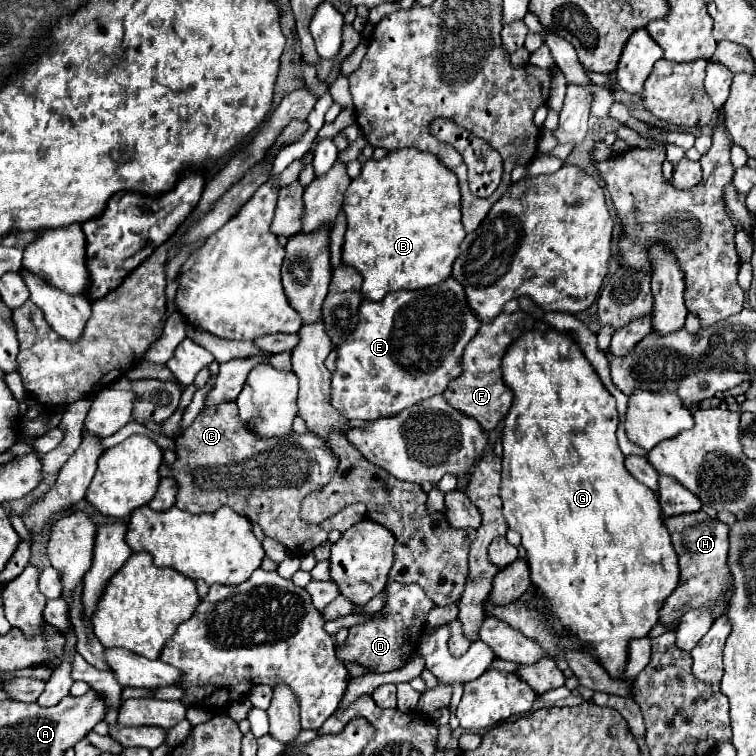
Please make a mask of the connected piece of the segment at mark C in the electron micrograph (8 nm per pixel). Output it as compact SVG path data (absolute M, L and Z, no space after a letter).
M225 402L225 404L219 404L217 408L203 408L199 412L199 416L195 418L195 422L181 436L175 438L175 452L177 452L177 460L171 466L161 464L159 474L175 478L183 486L183 510L193 512L193 514L203 514L203 512L215 512L221 506L231 506L235 512L239 512L239 514L247 516L251 522L259 524L261 530L265 532L265 536L279 540L281 544L285 544L287 550L295 550L291 554L311 552L315 546L319 546L327 540L331 530L345 532L353 524L363 520L363 514L365 514L363 504L345 508L341 512L339 520L325 520L321 524L311 524L311 522L301 520L299 506L301 506L303 498L307 494L323 490L327 486L327 482L333 478L333 474L337 470L335 462L339 462L339 460L335 458L331 448L323 446L323 442L319 442L319 438L315 438L309 432L291 434L291 438L279 438L279 440L275 440L275 438L259 440L259 438L251 436L249 430L243 428L243 424L239 422L235 402Z

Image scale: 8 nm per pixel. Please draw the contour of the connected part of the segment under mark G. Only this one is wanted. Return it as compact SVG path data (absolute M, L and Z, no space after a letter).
M529 330L523 332L517 340L511 342L507 348L503 360L501 360L501 376L505 386L513 392L513 406L509 414L505 416L505 428L501 434L503 440L503 470L501 470L501 500L503 500L503 516L507 520L507 526L521 534L521 544L527 550L527 564L531 570L531 582L539 588L541 594L547 596L551 602L551 608L555 610L555 616L561 620L561 624L569 630L573 630L583 642L595 648L599 664L607 668L609 674L615 674L619 678L619 670L623 670L623 662L627 662L627 642L631 638L647 636L647 632L657 624L657 612L663 606L663 598L675 590L679 582L679 566L677 566L677 554L671 546L671 538L667 528L661 520L659 510L659 498L653 490L631 478L627 468L623 466L625 456L621 454L615 438L617 430L617 408L615 398L601 382L599 374L591 366L591 362L585 358L583 350L579 348L577 340L571 336L571 332L559 332L559 330Z

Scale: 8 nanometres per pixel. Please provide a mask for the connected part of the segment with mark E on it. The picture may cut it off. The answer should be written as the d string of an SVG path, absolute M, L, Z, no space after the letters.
M447 278L439 286L415 292L387 294L387 298L379 302L361 302L359 324L337 350L337 364L331 378L331 404L337 410L343 410L347 418L377 420L395 416L415 402L441 394L449 380L459 376L459 358L467 342L477 334L479 326L481 320L469 308L465 290L455 278Z

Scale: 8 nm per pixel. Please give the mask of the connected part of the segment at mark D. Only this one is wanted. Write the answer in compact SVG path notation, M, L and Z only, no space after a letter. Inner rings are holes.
M391 582L387 590L387 604L379 612L379 616L371 622L349 628L347 646L337 648L339 658L347 662L359 662L367 668L373 668L373 672L389 672L401 668L403 654L415 652L415 646L419 644L415 640L419 640L419 632L425 628L425 616L435 604L423 594L423 588L419 584L399 586L397 582ZM381 614L385 614L385 620L381 620Z

